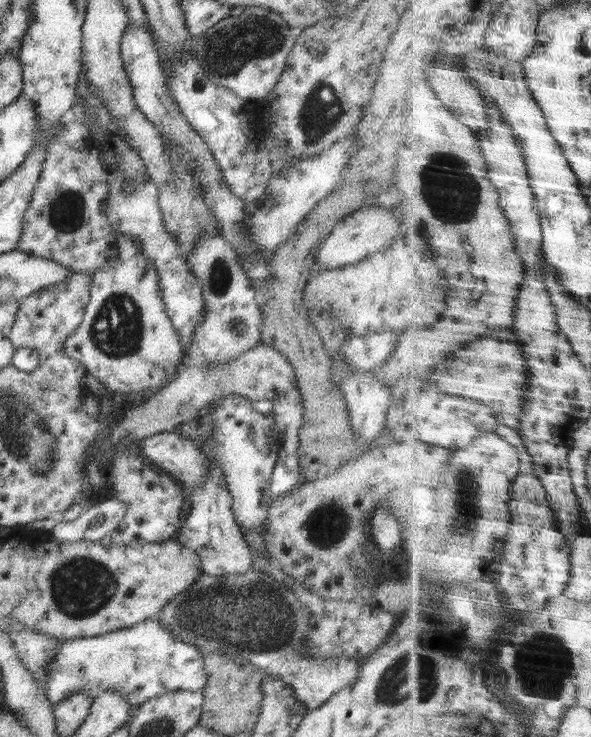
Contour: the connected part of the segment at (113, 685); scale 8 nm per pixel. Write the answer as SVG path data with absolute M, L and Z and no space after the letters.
M152 617L134 626L100 636L63 642L48 670L46 698L52 706L84 689L92 700L102 691L120 691L132 708L157 696L179 690L202 691L208 683L201 649L183 642L168 625Z

